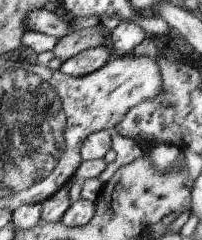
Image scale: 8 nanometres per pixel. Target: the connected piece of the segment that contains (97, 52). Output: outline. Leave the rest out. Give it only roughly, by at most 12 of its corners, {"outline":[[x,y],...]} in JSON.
{"outline":[[107,46],[82,50],[59,70],[74,77],[91,74],[113,58]]}

